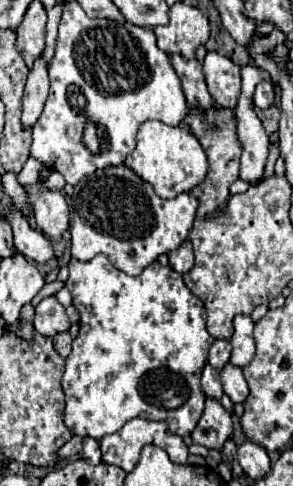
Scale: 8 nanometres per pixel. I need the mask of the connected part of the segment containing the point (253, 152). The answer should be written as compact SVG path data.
M241 67L241 95L235 109L237 139L241 143L241 173L239 177L249 183L257 183L267 163L269 137L255 113L253 91L263 79L259 67Z

